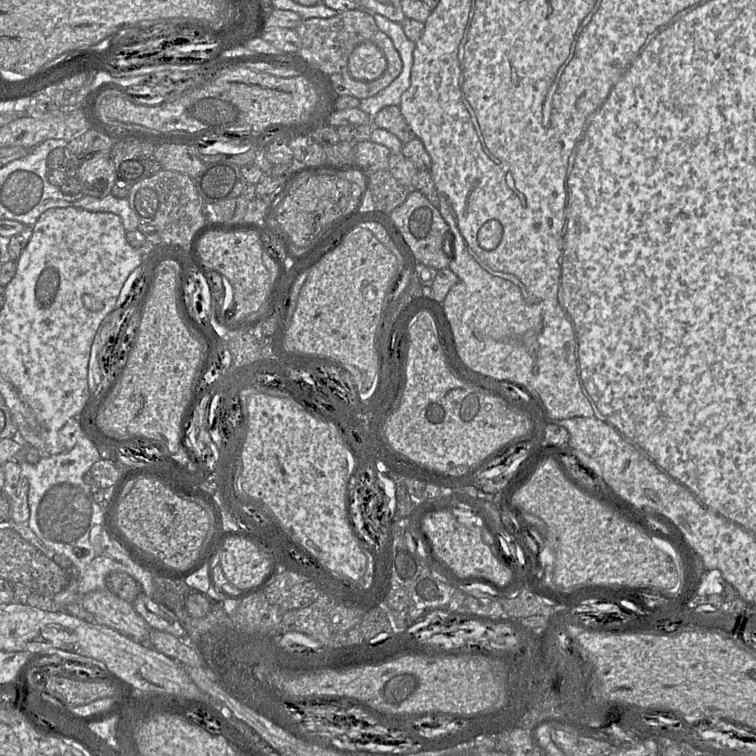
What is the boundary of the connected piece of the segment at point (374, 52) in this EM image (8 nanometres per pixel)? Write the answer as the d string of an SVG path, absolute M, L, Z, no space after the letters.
M372 42L357 45L348 59L350 75L359 81L370 82L383 75L387 66L382 50Z

